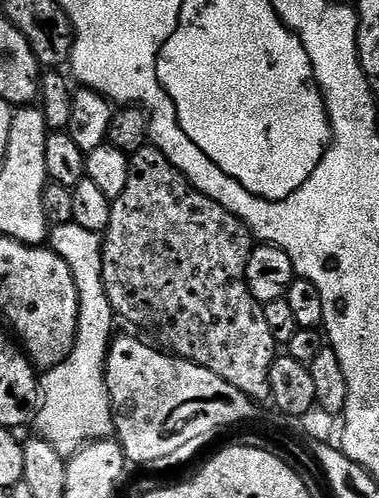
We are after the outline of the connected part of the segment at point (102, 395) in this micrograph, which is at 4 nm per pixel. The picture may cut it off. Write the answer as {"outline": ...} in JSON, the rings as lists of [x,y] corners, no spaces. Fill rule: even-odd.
{"outline":[[[73,223],[56,225],[49,230],[48,245],[72,271],[78,292],[78,326],[74,350],[68,359],[41,374],[42,406],[36,409],[37,436],[51,444],[58,453],[73,455],[90,442],[105,441],[114,433],[110,392],[106,386],[106,356],[116,333],[116,314],[104,291],[102,237]]]}

